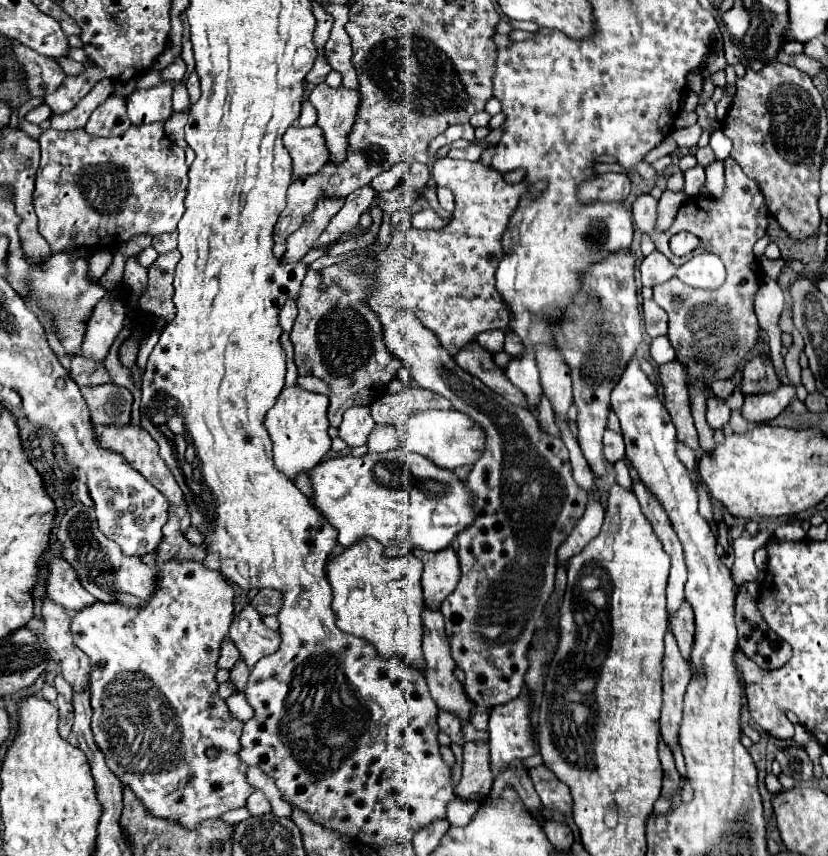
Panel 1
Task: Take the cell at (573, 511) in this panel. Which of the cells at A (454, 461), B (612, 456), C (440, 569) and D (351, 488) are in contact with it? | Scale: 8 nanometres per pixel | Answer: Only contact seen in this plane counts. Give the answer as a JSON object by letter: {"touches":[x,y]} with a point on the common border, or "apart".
{"A":{"touches":[477,425]},"B":"apart","C":{"touches":[458,579]},"D":{"touches":[473,511]}}

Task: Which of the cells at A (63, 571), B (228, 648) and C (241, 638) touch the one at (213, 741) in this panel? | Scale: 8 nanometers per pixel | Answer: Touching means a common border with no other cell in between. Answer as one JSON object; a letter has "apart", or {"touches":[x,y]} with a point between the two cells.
{"A":{"touches":[85,606]},"B":{"touches":[219,653]},"C":{"touches":[229,627]}}

